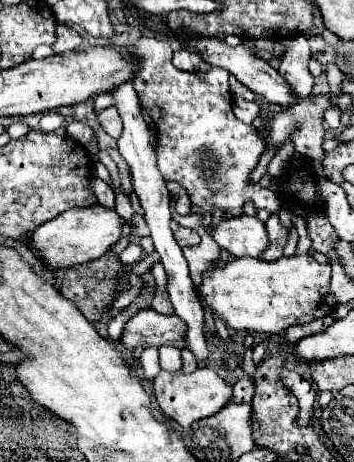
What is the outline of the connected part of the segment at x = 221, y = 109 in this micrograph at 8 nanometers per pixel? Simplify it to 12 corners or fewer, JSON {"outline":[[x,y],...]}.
{"outline":[[156,36],[132,46],[158,170],[208,214],[246,200],[262,136],[234,116],[228,70],[178,70]]}

